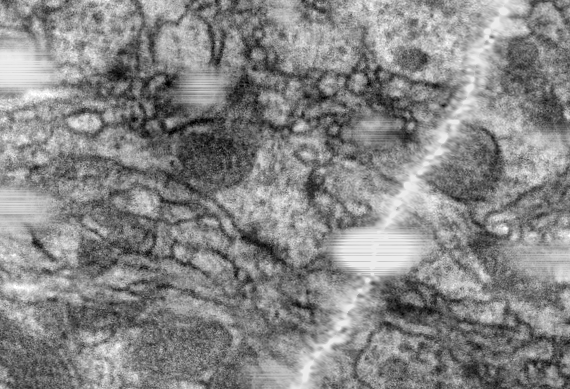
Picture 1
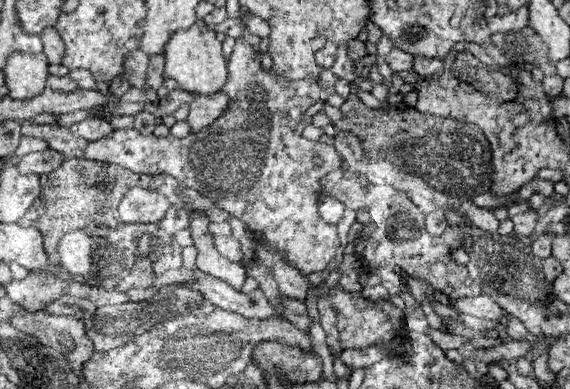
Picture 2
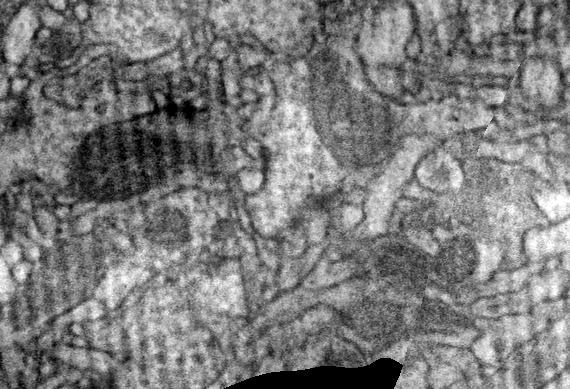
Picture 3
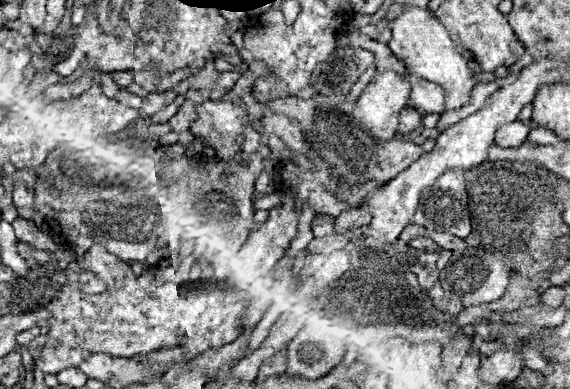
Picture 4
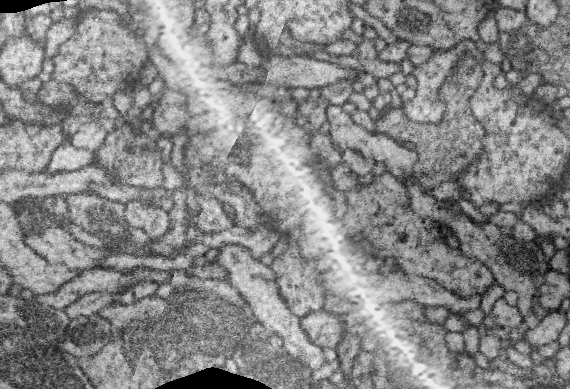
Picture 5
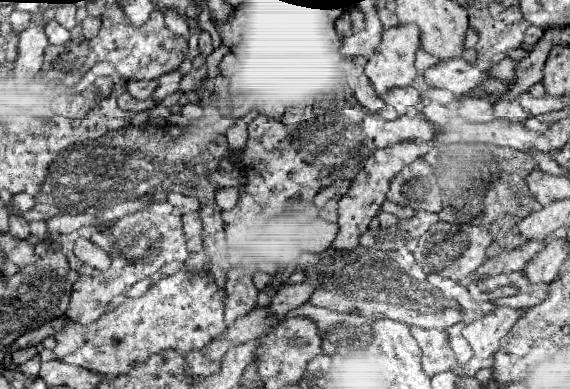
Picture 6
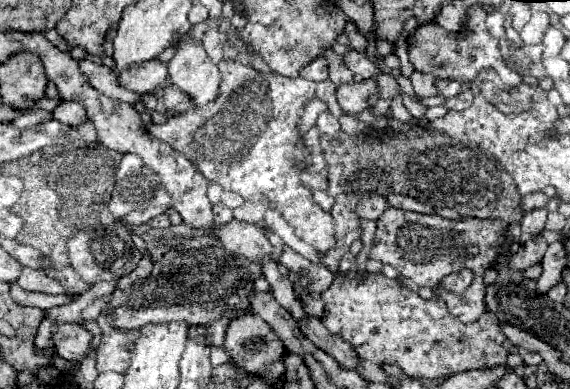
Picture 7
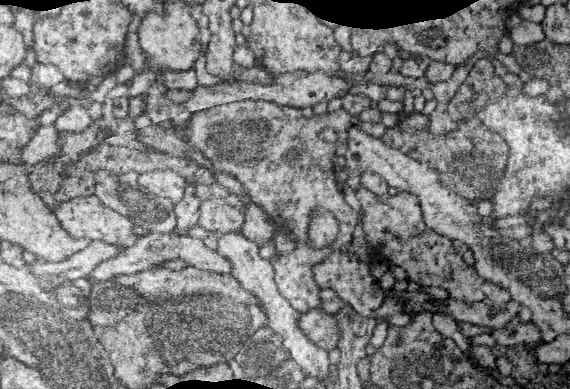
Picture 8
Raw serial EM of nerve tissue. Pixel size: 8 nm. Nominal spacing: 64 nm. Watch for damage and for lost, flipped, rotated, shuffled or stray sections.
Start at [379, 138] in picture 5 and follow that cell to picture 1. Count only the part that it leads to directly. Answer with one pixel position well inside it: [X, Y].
[523, 278]

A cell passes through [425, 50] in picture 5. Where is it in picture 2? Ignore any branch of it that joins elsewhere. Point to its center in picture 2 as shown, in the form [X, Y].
[425, 67]

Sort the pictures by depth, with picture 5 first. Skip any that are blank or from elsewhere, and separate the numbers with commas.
5, 8, 1, 2, 3, 6, 7, 4

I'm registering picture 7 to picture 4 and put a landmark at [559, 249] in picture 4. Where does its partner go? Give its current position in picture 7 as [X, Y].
[20, 229]

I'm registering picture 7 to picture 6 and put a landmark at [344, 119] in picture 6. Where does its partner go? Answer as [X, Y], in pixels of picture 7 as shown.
[208, 120]

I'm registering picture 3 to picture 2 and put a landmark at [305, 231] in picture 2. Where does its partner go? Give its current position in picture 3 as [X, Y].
[277, 198]

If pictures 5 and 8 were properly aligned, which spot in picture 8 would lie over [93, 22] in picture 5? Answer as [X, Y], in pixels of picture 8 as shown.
[76, 7]

